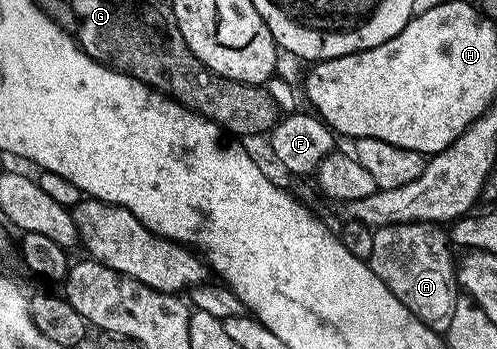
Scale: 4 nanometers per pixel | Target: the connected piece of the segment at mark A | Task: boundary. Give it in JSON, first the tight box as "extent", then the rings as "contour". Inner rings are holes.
{"extent":[371,221,457,331],"contour":[[[410,221],[400,225],[381,225],[371,237],[371,269],[393,295],[421,323],[436,331],[446,330],[451,307],[457,300],[453,288],[453,269],[447,266],[449,237],[438,224]],[[451,285],[452,289],[451,290]]]}

